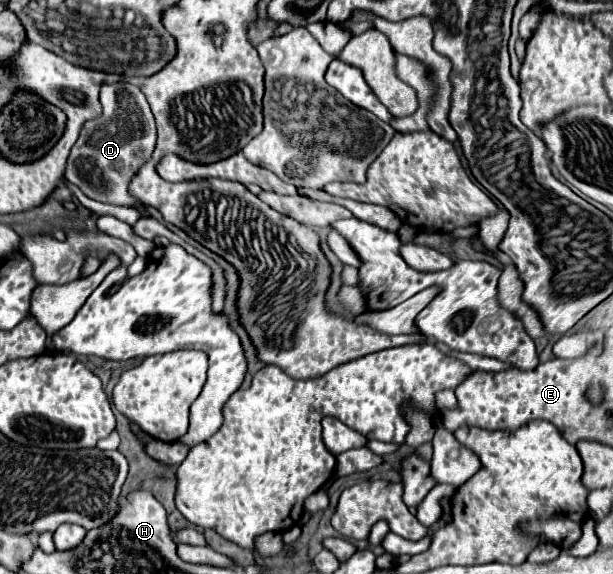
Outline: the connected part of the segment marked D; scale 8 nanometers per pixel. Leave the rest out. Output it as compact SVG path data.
M128 82L104 84L100 90L100 102L104 112L82 126L76 144L70 150L66 160L66 180L76 184L88 198L118 206L140 204L136 198L130 198L128 184L130 178L140 170L156 144L156 124L146 102L146 96L140 88Z

